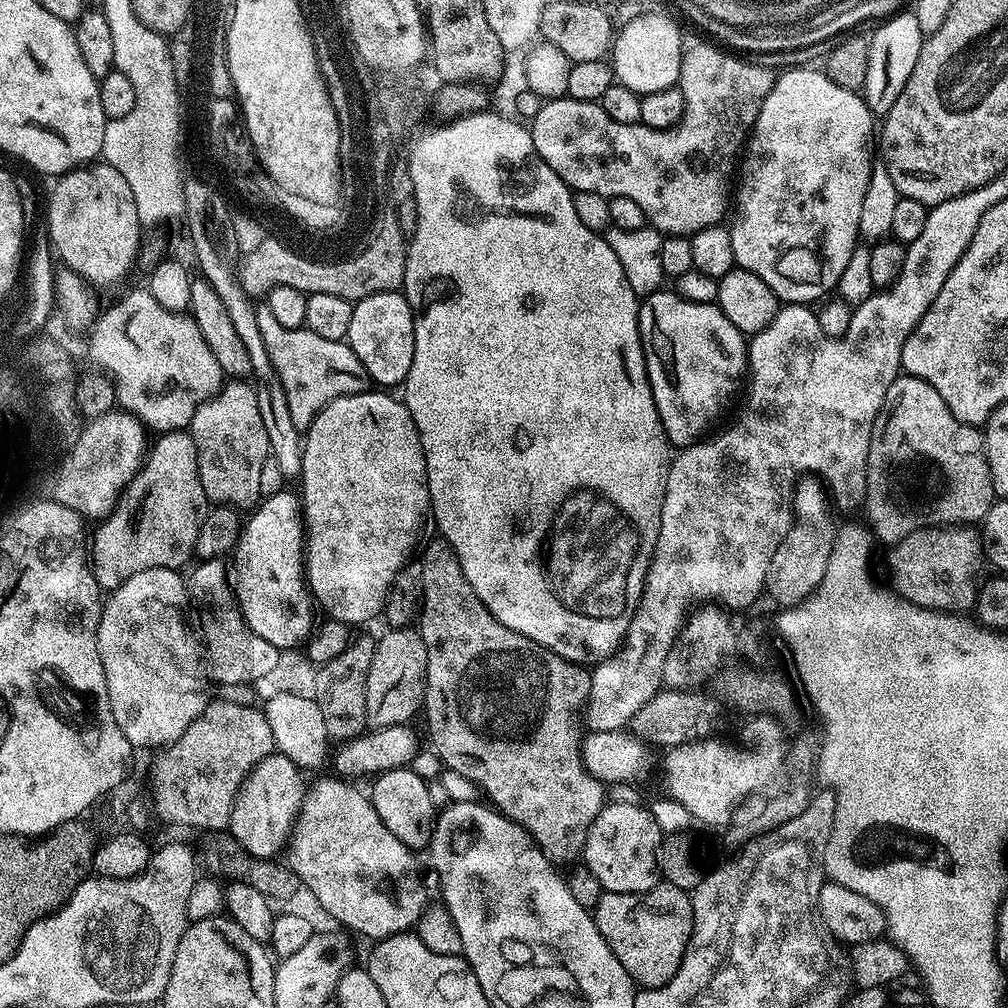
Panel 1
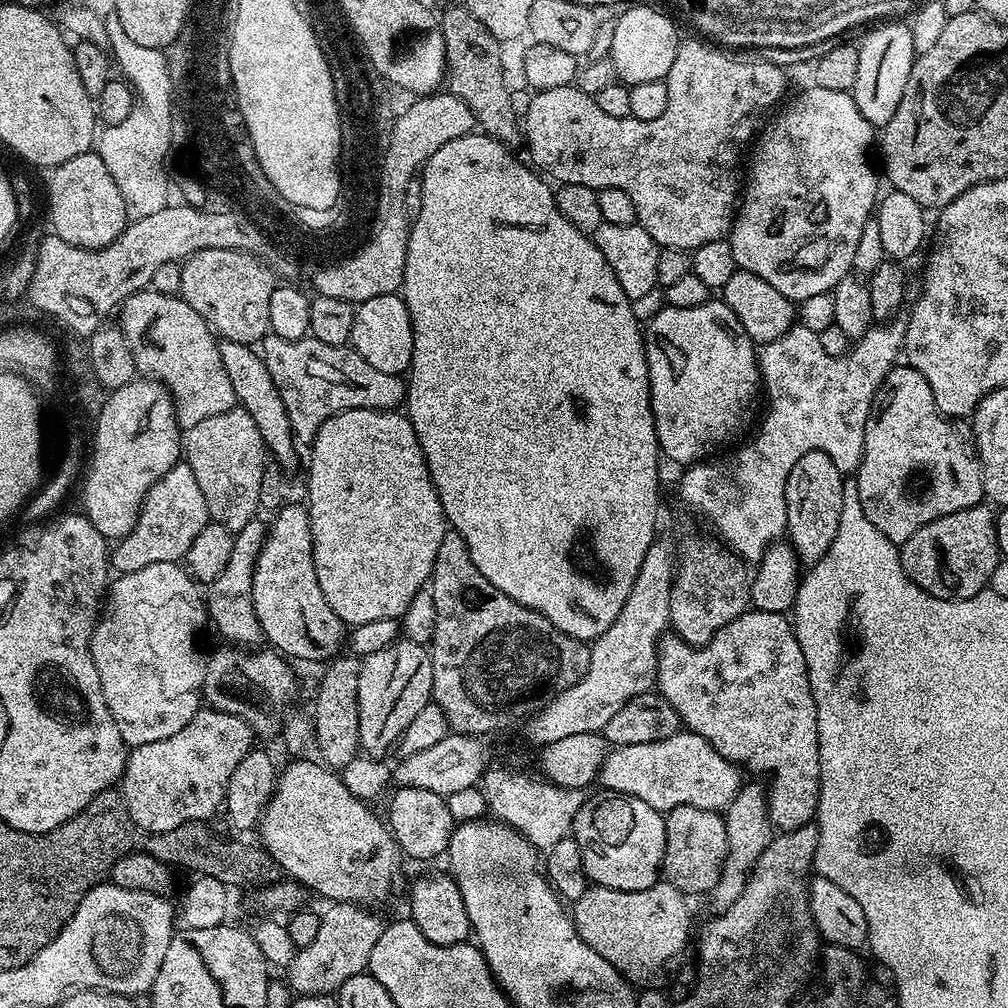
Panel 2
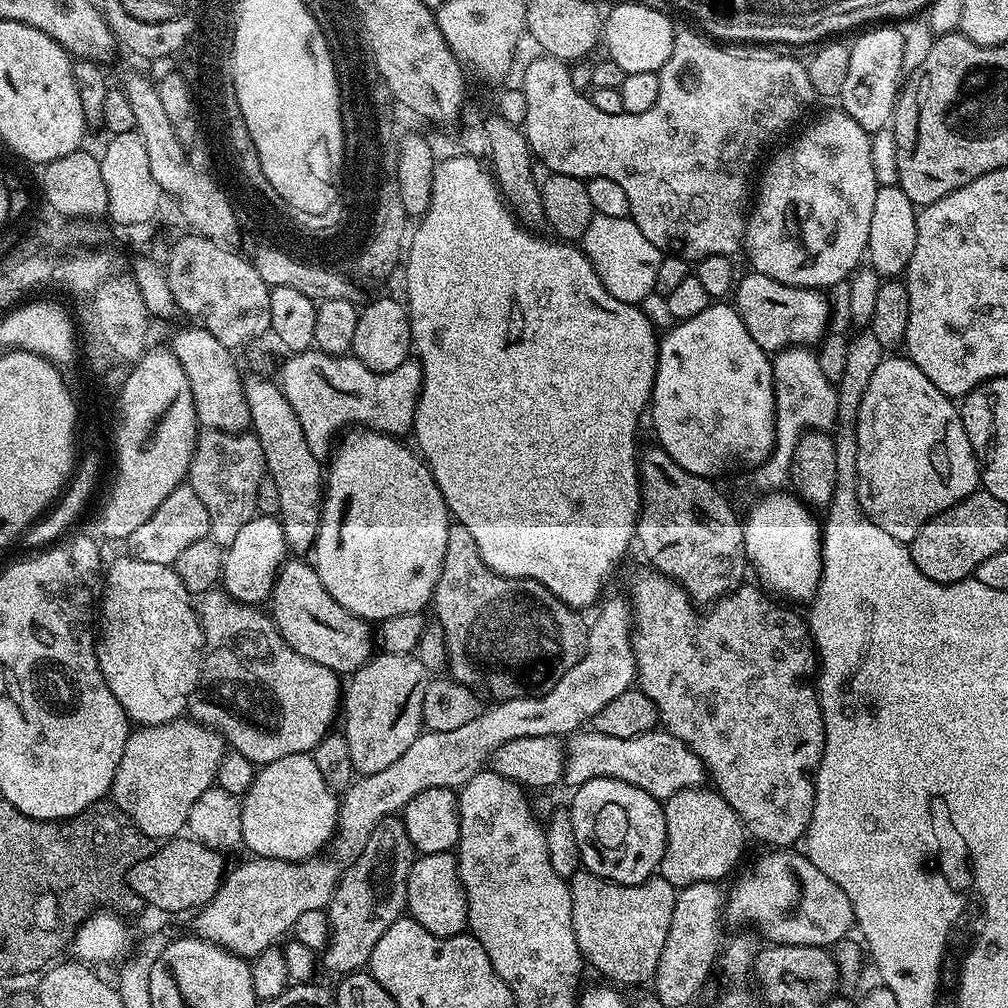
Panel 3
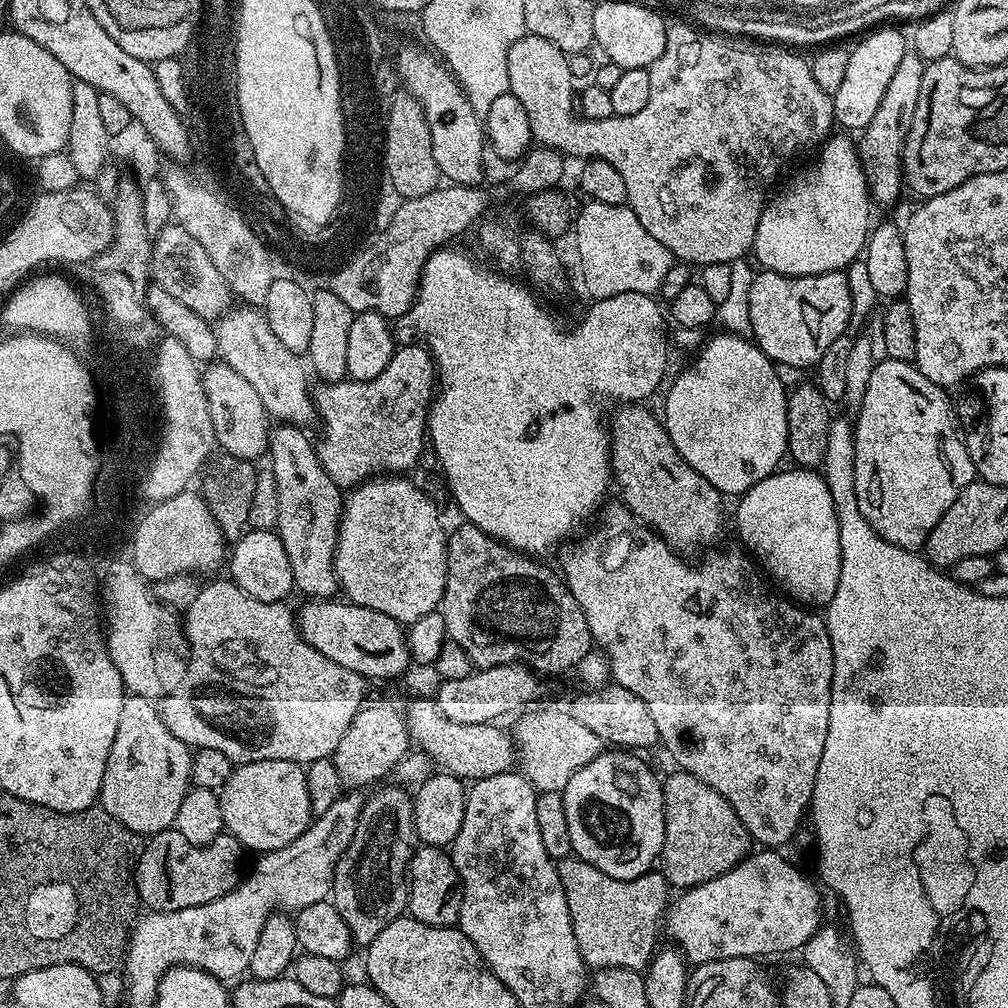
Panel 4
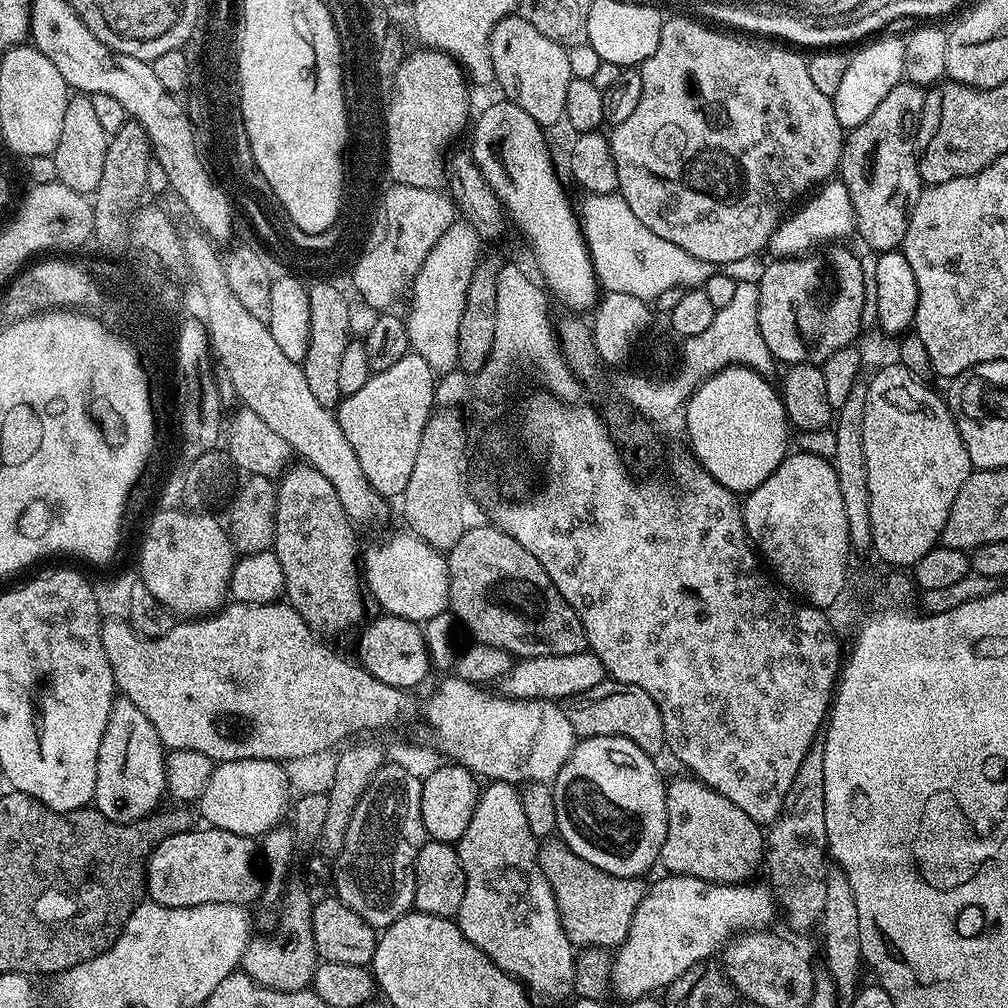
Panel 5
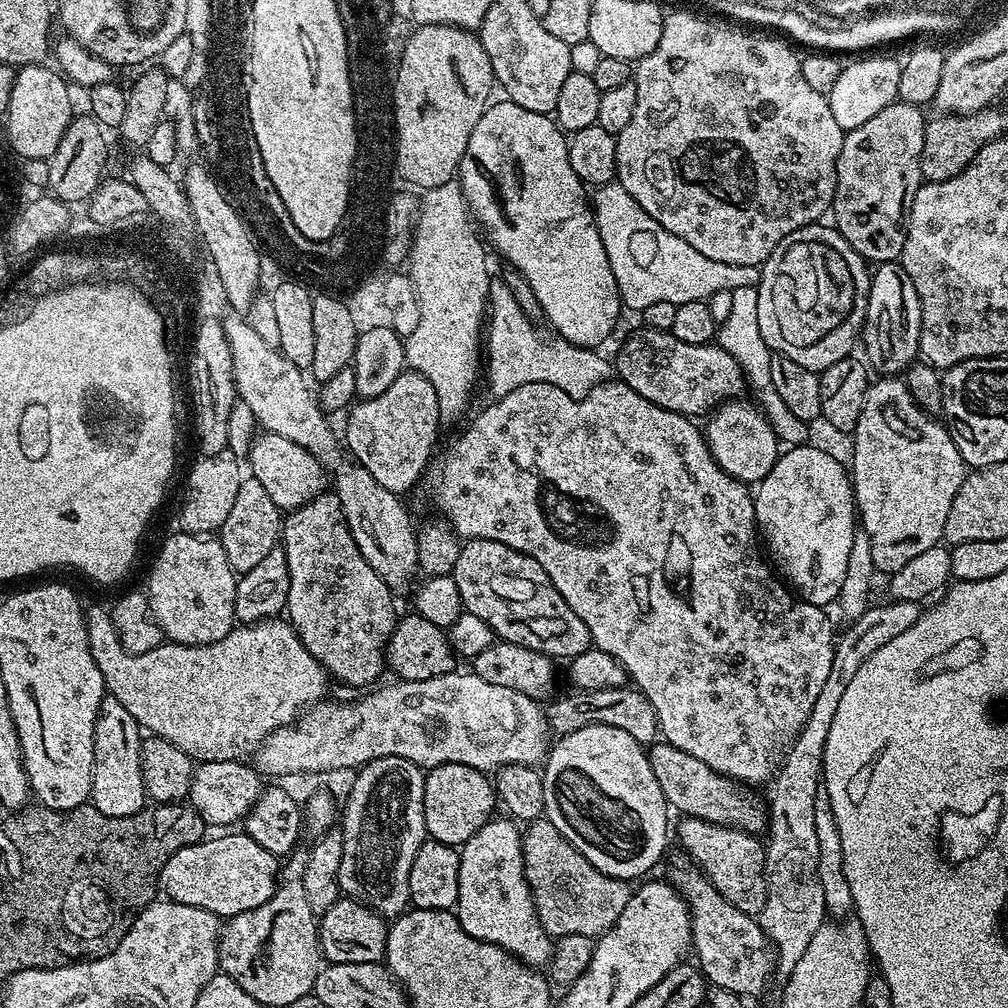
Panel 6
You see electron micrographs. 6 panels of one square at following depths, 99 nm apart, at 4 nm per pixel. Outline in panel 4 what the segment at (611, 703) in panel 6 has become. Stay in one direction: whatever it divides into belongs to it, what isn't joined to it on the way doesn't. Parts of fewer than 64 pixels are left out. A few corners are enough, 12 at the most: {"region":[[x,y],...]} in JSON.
{"region":[[615,682],[573,698],[570,711],[605,745],[660,744],[650,706]]}

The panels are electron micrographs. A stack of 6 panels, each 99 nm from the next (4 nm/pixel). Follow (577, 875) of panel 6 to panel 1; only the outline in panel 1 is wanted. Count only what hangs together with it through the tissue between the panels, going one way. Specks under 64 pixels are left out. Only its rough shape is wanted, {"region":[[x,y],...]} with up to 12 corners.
{"region":[[685,889],[601,891],[598,934],[641,989],[670,982],[692,937]]}

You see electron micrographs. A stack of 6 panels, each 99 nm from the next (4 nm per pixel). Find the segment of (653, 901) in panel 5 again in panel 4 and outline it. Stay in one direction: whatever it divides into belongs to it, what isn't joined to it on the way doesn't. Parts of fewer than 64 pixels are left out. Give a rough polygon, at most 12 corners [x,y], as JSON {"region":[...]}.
{"region":[[776,850],[685,888],[666,936],[689,965],[803,948],[817,881]]}

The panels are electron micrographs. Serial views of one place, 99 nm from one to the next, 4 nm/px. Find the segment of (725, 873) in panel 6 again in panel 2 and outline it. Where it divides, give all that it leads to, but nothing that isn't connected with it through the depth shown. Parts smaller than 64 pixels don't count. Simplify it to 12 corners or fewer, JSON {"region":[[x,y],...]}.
{"region":[[723,815],[664,816],[663,879],[711,893],[726,862]]}

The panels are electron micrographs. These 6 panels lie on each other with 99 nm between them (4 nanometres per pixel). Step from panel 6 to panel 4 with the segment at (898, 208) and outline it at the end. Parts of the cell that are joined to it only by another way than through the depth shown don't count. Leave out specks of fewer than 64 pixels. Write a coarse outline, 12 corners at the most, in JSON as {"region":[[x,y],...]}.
{"region":[[905,51],[874,118],[859,133],[871,199],[905,187],[904,140],[925,60]]}

